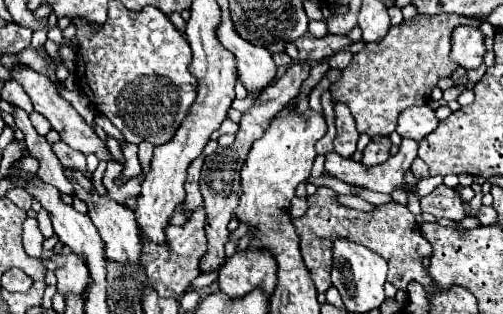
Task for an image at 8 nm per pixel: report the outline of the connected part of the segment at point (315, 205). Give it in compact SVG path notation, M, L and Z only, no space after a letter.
M317 187L317 191L311 197L307 197L307 203L309 203L307 213L295 219L293 225L301 239L303 261L319 293L325 293L331 287L329 271L331 271L331 247L333 247L335 237L347 237L369 247L371 251L377 251L389 263L387 279L397 289L405 289L411 281L421 284L428 282L423 261L431 255L431 243L423 239L415 217L407 211L405 205L389 201L383 205L375 205L373 211L355 211L351 207L341 205L337 201L337 195L329 187Z

